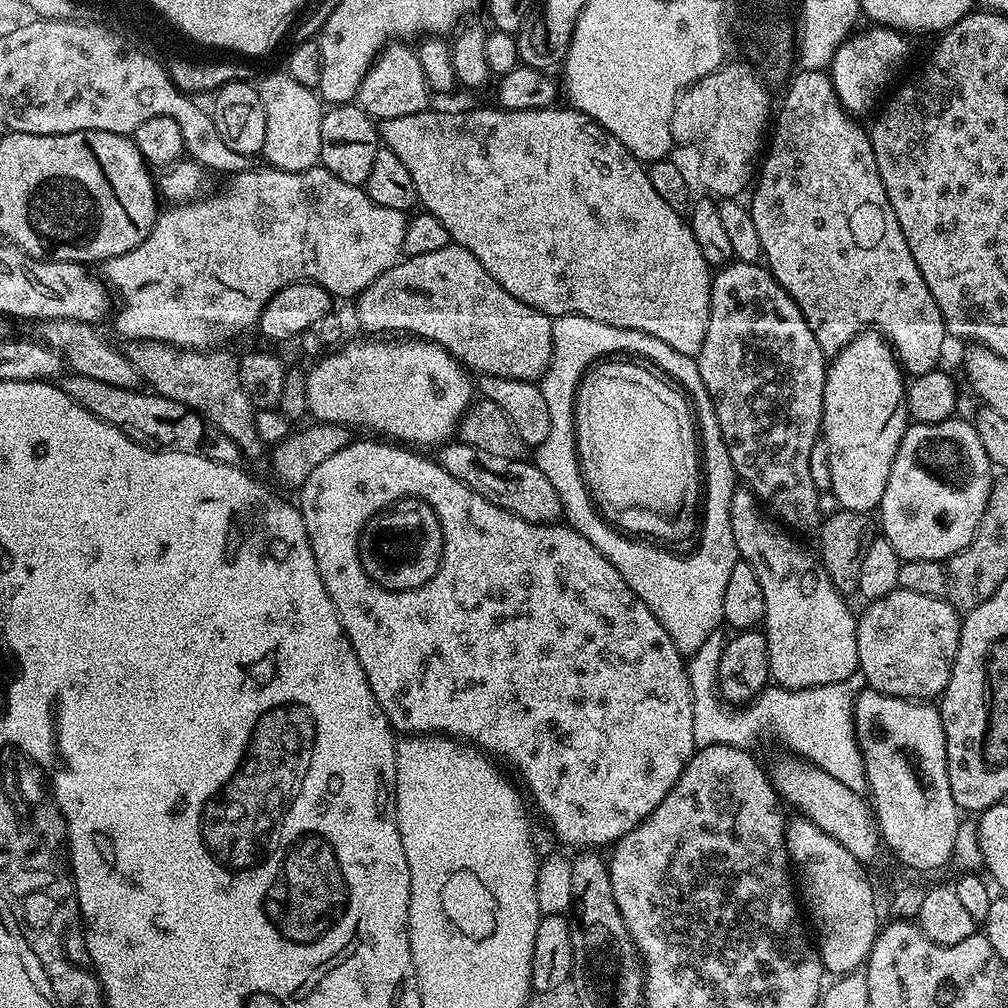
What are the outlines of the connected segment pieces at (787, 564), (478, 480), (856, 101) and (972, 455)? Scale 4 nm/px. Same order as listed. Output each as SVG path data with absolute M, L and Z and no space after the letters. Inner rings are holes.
M738 486L730 498L730 530L734 530L736 555L751 566L763 592L764 618L771 679L789 691L849 680L859 671L855 613L837 591L824 567L793 538L765 509L749 488Z
M459 438L443 445L439 449L438 462L458 482L470 486L474 494L482 494L486 502L494 502L502 510L514 514L531 524L556 524L564 516L564 507L558 498L558 490L550 486L550 478L538 470L534 462L527 459L511 460L495 454L486 454L478 446L463 444Z
M868 26L865 32L856 30L836 46L830 63L830 75L836 96L849 114L873 111L872 103L881 99L880 91L888 79L899 70L908 56L909 37L895 28ZM872 108L872 109L871 109Z
M960 419L933 424L913 423L904 432L898 446L898 454L890 466L890 478L882 494L878 517L884 527L883 539L894 546L901 561L945 560L955 552L961 552L976 536L976 527L980 525L992 489L994 465L982 447L982 438L978 438L975 423L968 421L967 424Z

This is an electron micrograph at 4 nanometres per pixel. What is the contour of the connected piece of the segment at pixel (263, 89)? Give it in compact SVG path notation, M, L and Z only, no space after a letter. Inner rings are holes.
M286 70L272 72L258 80L258 91L262 98L262 110L266 110L266 142L263 159L273 168L284 172L301 172L320 164L322 150L322 118L325 109L315 91L294 78Z

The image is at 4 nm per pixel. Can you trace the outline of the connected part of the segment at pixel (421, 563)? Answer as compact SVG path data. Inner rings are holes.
M406 499L399 501L400 517L395 516L395 511L385 510L372 517L366 525L365 532L360 535L360 561L366 574L376 584L388 588L392 592L405 592L422 586L434 574L438 574L440 563L444 557L444 531L440 519L425 500Z

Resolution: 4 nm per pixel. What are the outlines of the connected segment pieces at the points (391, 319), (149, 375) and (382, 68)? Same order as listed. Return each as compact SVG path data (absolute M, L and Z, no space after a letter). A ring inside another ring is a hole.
M450 242L446 246L442 246L442 250L434 250L431 254L418 254L417 256L401 259L399 264L396 264L390 270L386 270L383 274L376 277L374 282L370 282L370 286L363 288L355 297L354 303L356 303L356 320L368 331L365 333L407 334L412 338L429 340L431 344L442 346L455 360L459 360L465 369L471 370L476 374L536 382L543 377L544 372L548 369L552 361L553 317L542 314L530 306L526 306L526 302L518 302L518 298L514 298L514 294L506 294L506 290L502 290L502 286L498 286L498 282L494 282L494 278L490 278L490 274L482 266L482 262L478 262L478 258L474 258L474 254L470 254L470 250L466 250L461 244Z
M137 340L127 349L126 355L140 371L140 379L151 391L166 398L174 398L174 402L182 402L190 410L204 417L209 424L218 426L222 434L229 436L240 448L245 457L260 456L266 452L266 445L260 439L256 429L257 409L252 407L246 390L242 390L242 378L238 378L239 359L224 350L204 350L197 354L192 350L173 348L170 344L157 344L150 340Z
M392 42L377 56L376 61L368 67L366 78L362 78L360 89L356 91L356 100L373 121L383 122L390 118L402 118L402 114L418 114L429 107L430 89L426 82L426 74L422 70L422 62L415 51L408 49L404 42Z

